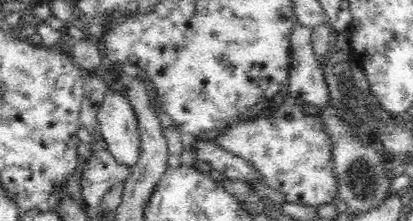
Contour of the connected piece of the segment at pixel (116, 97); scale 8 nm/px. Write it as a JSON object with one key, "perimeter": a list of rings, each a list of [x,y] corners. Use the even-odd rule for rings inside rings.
{"perimeter":[[[109,86],[98,120],[107,150],[116,161],[133,168],[140,159],[141,138],[130,102]]]}

